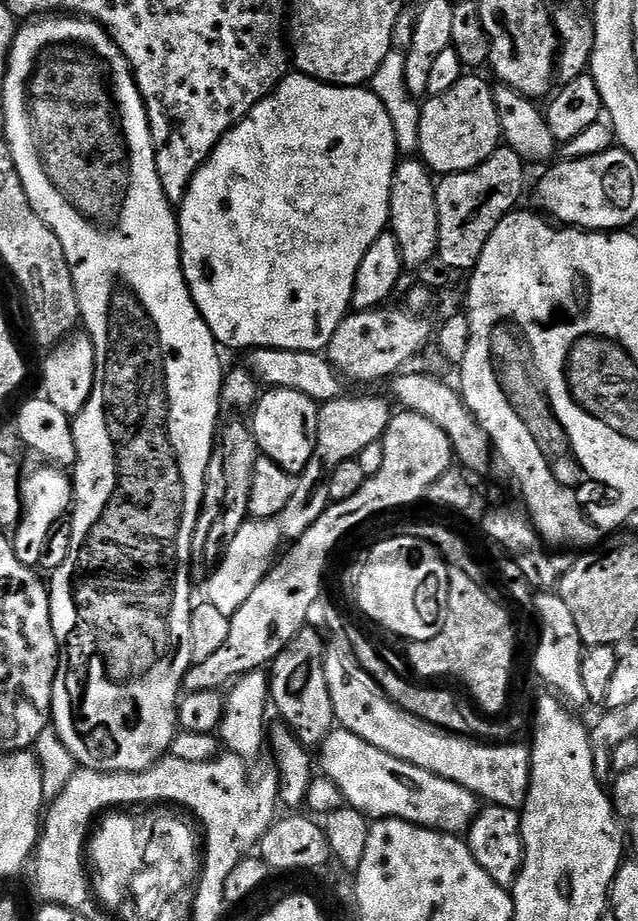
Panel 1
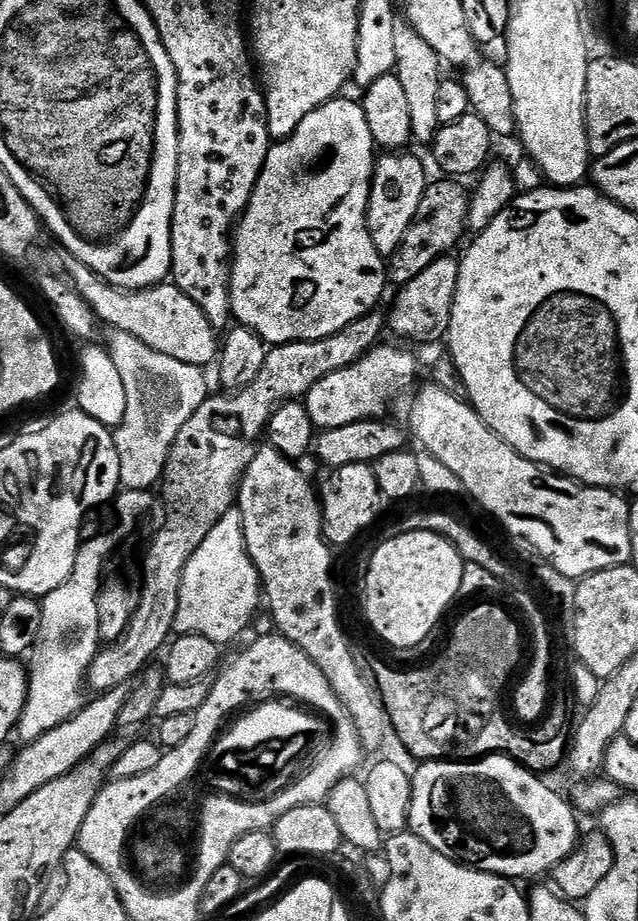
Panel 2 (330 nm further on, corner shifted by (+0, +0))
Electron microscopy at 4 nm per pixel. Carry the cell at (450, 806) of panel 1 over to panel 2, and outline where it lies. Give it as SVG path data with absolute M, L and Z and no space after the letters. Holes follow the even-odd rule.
M489 754L483 758L473 759L471 762L453 762L451 760L429 760L421 763L417 772L411 773L412 778L412 797L410 798L410 810L408 811L408 828L426 846L434 846L438 854L456 861L458 864L467 864L469 868L477 868L479 872L489 872L495 876L507 876L513 882L520 882L523 876L540 876L551 873L553 868L558 866L575 850L578 841L581 839L582 831L576 825L576 816L578 812L567 799L564 800L548 784L543 784L541 777L532 772L518 760L503 754Z

